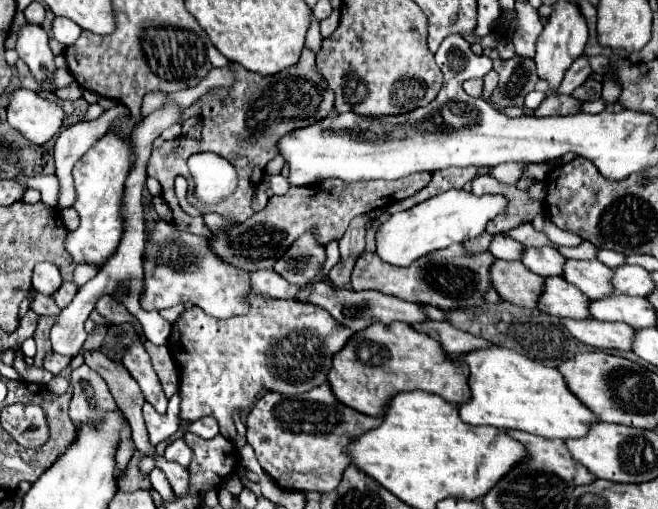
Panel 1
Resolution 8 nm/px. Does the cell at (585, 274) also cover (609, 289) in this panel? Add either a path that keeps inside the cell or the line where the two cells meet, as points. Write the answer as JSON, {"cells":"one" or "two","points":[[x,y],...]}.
{"cells":"one","points":[[597,278]]}

